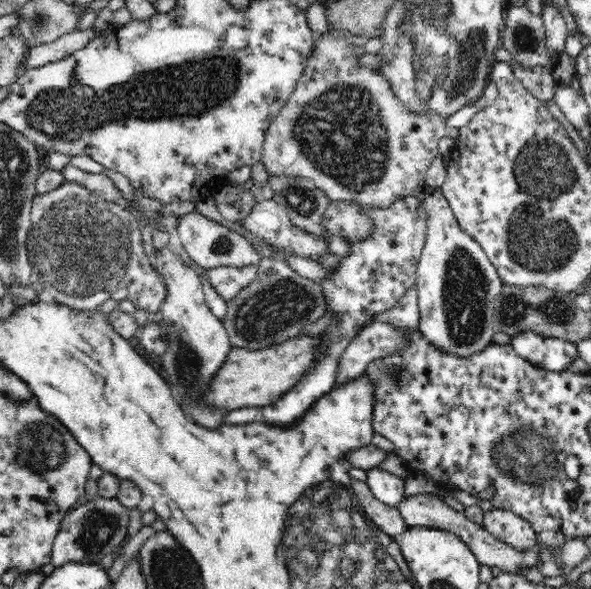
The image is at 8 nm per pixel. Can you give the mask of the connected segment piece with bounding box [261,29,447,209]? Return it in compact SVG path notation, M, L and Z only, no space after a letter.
M336 29L328 30L316 36L316 43L311 50L302 76L298 79L294 92L290 95L286 104L280 110L280 114L275 116L275 120L270 124L261 150L261 161L264 163L270 177L299 177L310 180L314 186L322 190L332 201L344 200L355 201L366 207L386 208L400 199L413 195L417 187L425 183L428 168L434 158L439 156L438 143L441 138L446 137L446 121L440 114L415 114L407 110L402 101L396 97L394 89L390 86L390 81L374 71L372 67L362 66L358 63L358 57L352 54L352 35L346 31Z

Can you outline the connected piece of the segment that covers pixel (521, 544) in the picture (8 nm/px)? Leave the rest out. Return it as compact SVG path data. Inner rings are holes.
M486 506L482 527L516 550L536 548L537 532L527 520L509 510Z

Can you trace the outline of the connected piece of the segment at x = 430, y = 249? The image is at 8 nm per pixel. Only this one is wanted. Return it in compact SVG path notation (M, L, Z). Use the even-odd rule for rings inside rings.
M441 189L426 192L422 204L426 209L426 240L416 270L415 287L419 308L419 325L416 329L439 350L468 358L470 354L482 352L497 332L493 323L493 302L500 294L503 282L484 249L461 229Z

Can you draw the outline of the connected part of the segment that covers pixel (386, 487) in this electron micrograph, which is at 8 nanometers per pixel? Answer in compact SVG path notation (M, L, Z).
M380 467L365 471L365 474L365 483L380 502L396 507L404 499L405 479L400 479Z

